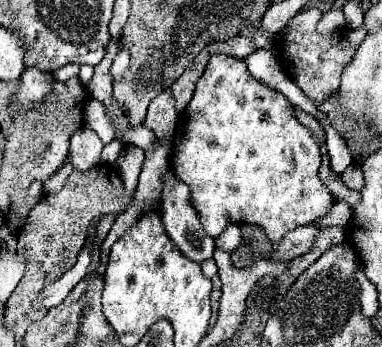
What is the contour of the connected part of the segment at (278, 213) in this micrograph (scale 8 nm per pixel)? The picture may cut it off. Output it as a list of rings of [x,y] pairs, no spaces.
[[[214,54],[208,60],[190,104],[178,116],[170,166],[190,186],[192,204],[212,238],[218,238],[228,222],[236,222],[262,226],[266,236],[276,244],[288,230],[318,220],[334,204],[334,196],[318,176],[320,146],[312,138],[312,132],[298,122],[288,98],[252,78],[242,58],[226,54]]]

